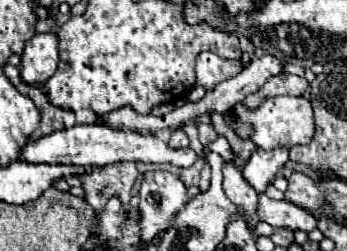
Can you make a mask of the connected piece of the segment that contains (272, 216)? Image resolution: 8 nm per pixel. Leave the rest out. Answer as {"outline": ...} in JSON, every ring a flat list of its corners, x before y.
{"outline":[[266,194,258,196,258,216,272,226,284,226,290,230,298,228,304,232,312,232,316,228,316,218,312,218,308,210,286,200,270,200]]}

